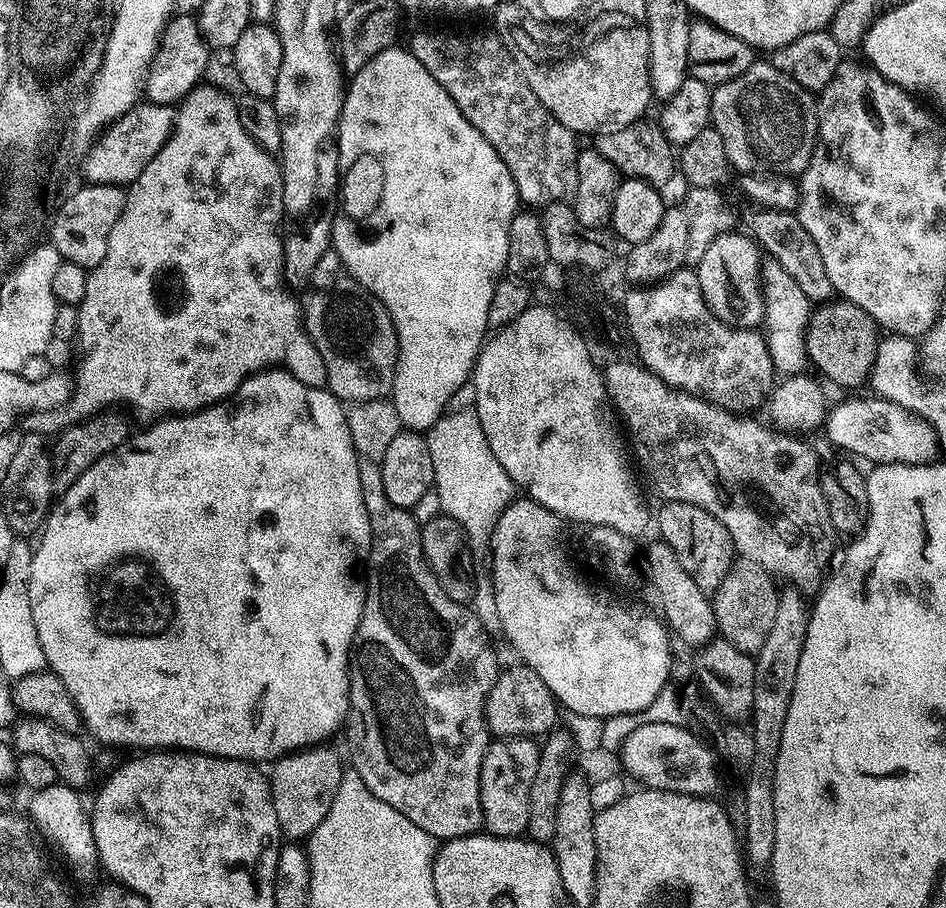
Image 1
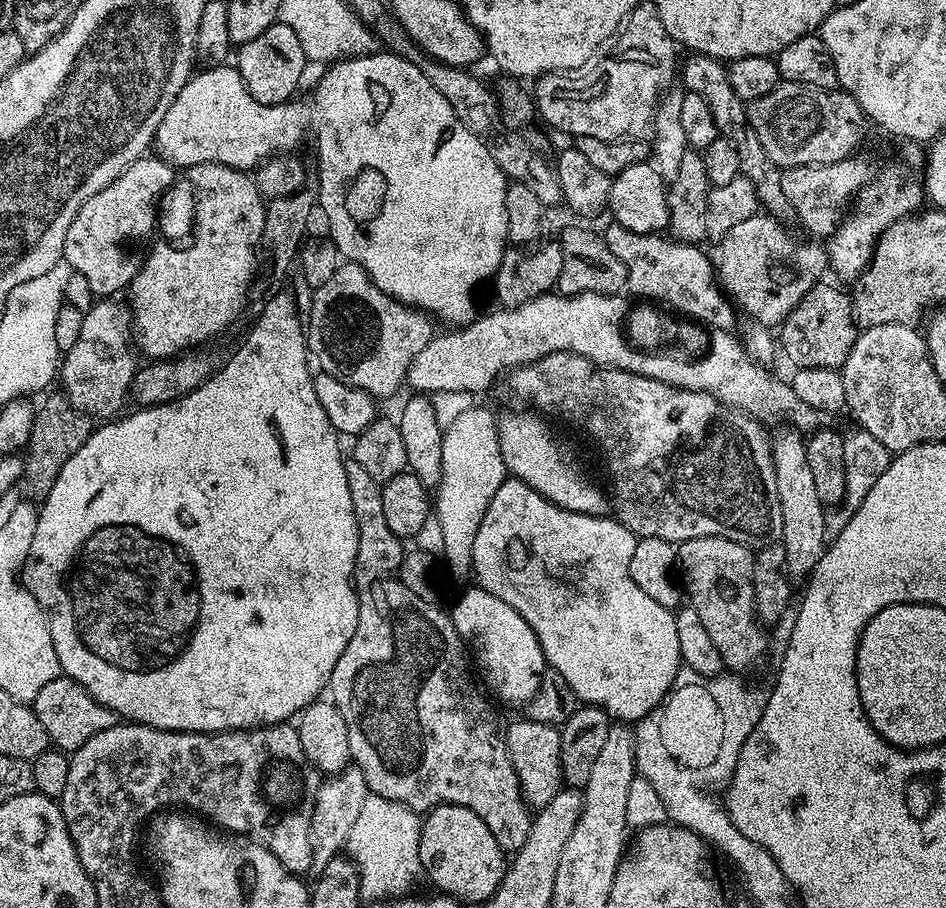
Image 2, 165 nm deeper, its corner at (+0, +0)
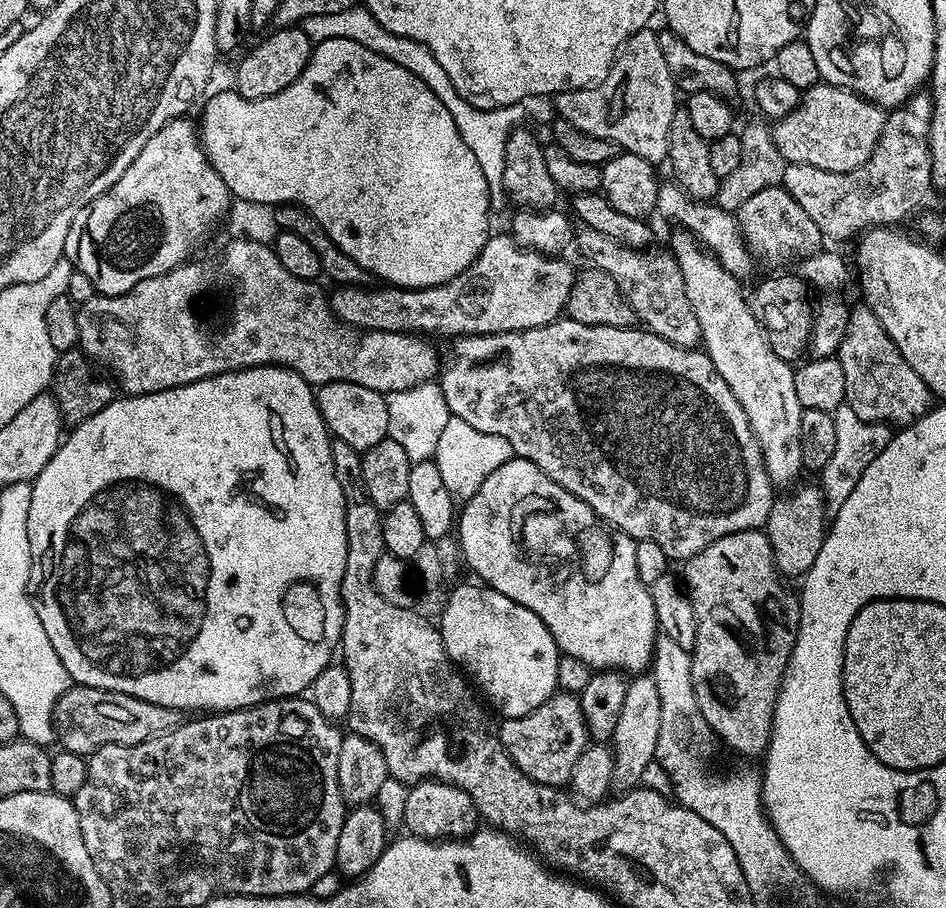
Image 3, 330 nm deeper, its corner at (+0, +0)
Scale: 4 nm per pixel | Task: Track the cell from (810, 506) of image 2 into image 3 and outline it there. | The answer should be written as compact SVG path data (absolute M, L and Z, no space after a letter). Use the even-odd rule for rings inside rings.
M676 230L670 251L682 270L690 310L694 310L694 318L698 318L703 351L708 353L710 362L714 362L714 370L722 374L726 386L734 390L734 398L738 398L742 410L746 410L768 477L776 486L795 485L804 468L800 427L805 409L798 402L798 390L794 390L793 365L770 350L770 338L758 318L754 318L746 288L744 292L740 285L743 284L741 277L730 274L690 232Z

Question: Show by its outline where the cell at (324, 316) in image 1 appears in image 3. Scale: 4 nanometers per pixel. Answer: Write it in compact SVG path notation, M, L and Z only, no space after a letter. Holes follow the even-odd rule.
M489 235L486 246L482 246L482 254L478 254L476 261L470 266L466 266L466 270L462 270L462 274L458 274L454 278L450 278L450 282L439 284L438 286L430 286L429 288L397 288L395 286L376 286L380 288L372 288L373 286L340 286L335 289L336 293L331 293L330 303L332 311L336 313L336 319L348 324L351 328L367 330L369 332L407 332L409 334L423 334L425 337L432 336L448 336L447 338L459 338L462 336L489 336L495 332L521 332L522 330L530 330L538 326L546 326L550 322L561 319L565 315L568 299L570 298L570 290L574 286L577 269L572 269L570 265L560 256L544 256L541 252L531 252L528 248L521 248L511 235L496 236Z

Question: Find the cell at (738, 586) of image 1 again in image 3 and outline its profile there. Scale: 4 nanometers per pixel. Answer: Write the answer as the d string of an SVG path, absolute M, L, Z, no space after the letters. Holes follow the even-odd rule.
M797 483L791 490L785 491L788 492L785 496L777 495L768 515L768 541L772 547L776 568L785 578L803 577L810 570L810 566L814 566L814 558L818 558L818 550L822 550L824 541L826 509L823 490L819 483L804 483Z

